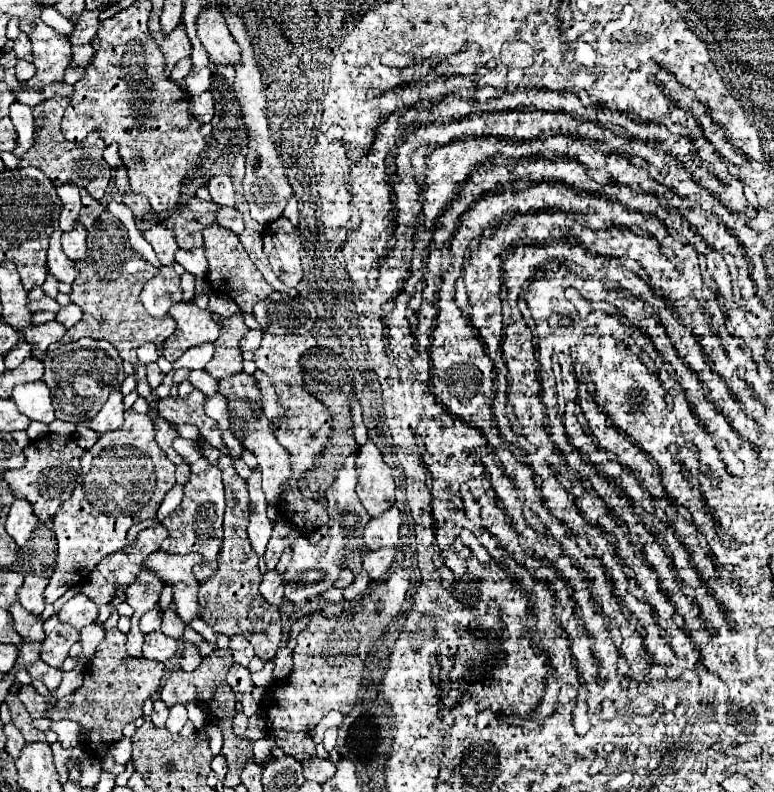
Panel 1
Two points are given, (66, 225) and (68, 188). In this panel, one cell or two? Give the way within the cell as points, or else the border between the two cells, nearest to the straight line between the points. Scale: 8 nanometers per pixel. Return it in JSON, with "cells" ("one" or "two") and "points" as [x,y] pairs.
{"cells":"one","points":[[75,212]]}

